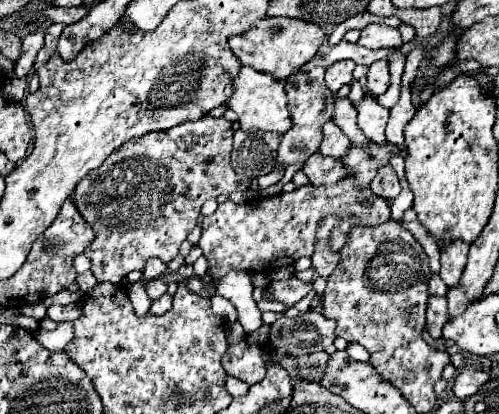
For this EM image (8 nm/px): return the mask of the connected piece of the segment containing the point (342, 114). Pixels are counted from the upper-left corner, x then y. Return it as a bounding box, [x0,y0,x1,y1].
[333,97,369,145]

